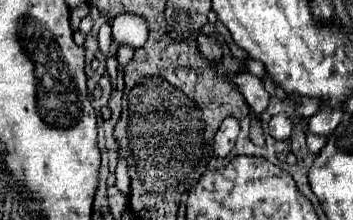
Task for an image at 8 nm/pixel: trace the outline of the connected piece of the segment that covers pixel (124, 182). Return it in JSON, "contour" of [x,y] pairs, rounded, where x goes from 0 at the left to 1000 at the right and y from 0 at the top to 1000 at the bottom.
{"contour":[[[340,727],[340,736],[334,736],[334,764],[329,764],[329,855],[334,855],[351,891],[363,891],[363,873],[368,873],[368,800],[363,800],[363,782],[357,782],[357,736],[351,736],[351,727]]]}

